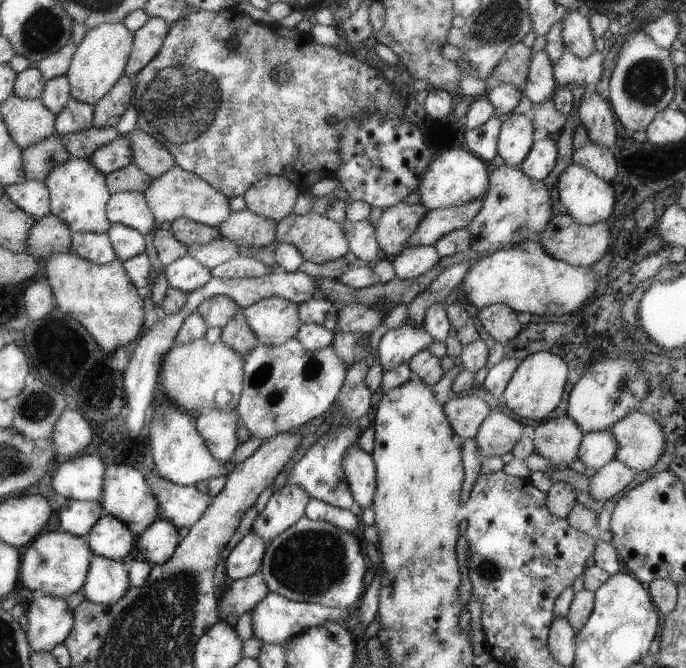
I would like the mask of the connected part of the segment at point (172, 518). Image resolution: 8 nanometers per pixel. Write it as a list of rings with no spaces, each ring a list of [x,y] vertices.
[[[156,470],[146,472],[146,478],[159,503],[158,518],[168,519],[178,529],[193,527],[214,502],[214,498],[198,491],[196,486],[177,485],[162,478]]]

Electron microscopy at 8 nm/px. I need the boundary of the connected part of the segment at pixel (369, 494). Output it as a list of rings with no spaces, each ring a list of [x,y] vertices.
[[[356,445],[351,450],[346,462],[343,464],[346,479],[351,487],[358,510],[374,504],[378,469],[375,466],[375,459],[362,447]]]

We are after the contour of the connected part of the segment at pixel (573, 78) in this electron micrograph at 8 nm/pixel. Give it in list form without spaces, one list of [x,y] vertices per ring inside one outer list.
[[[596,51],[588,58],[581,59],[565,52],[553,68],[554,80],[558,87],[596,86],[601,79],[605,52]]]

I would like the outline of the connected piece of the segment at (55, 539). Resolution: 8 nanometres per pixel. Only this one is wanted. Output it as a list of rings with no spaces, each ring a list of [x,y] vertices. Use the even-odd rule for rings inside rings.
[[[62,530],[40,533],[30,546],[21,550],[22,568],[18,584],[32,592],[44,592],[65,599],[78,592],[86,584],[94,552],[86,537],[73,535]]]

